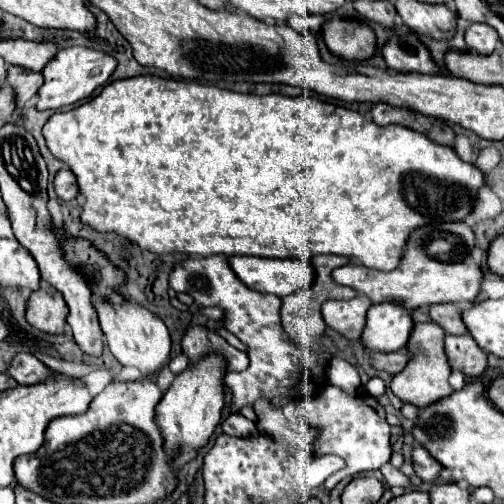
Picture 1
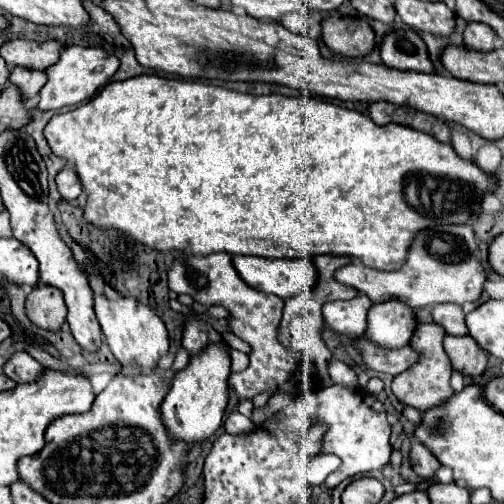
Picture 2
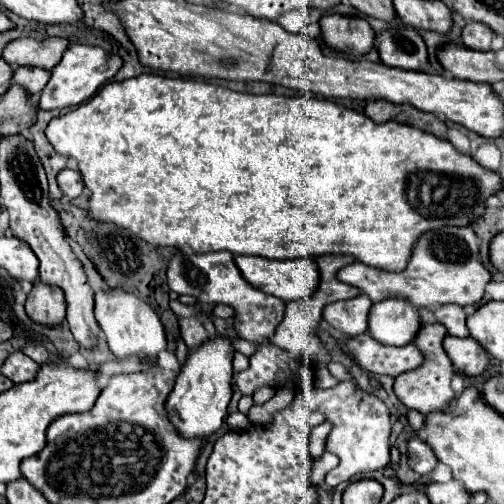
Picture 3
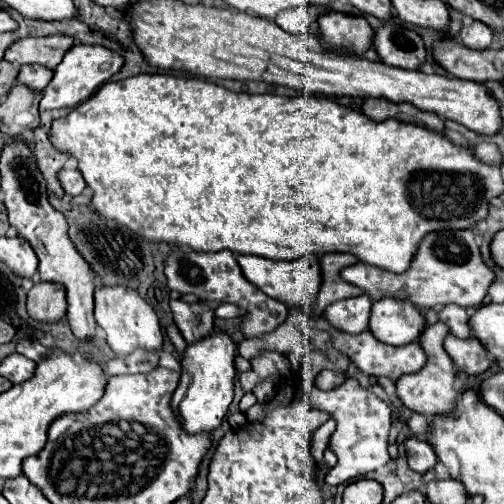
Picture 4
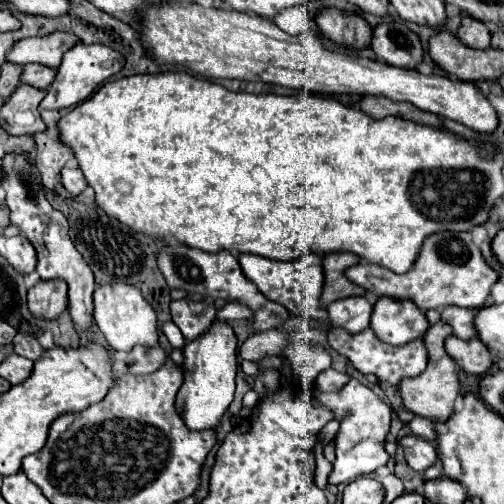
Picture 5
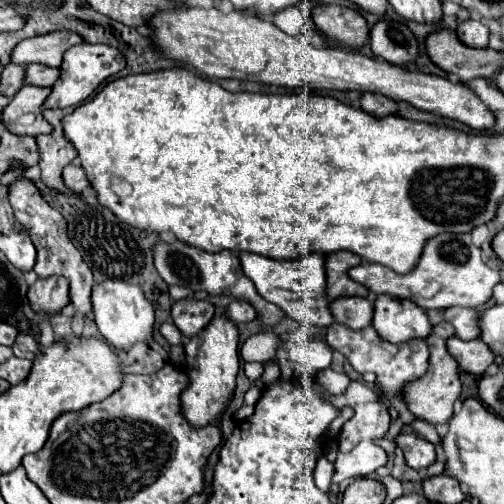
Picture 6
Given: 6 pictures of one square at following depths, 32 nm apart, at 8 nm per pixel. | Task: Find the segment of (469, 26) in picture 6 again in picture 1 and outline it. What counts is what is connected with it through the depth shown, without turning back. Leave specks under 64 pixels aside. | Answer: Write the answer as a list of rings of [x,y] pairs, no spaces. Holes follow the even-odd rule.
[[[472,24],[472,28],[466,32],[468,48],[478,54],[492,54],[498,40],[498,32],[488,24]]]

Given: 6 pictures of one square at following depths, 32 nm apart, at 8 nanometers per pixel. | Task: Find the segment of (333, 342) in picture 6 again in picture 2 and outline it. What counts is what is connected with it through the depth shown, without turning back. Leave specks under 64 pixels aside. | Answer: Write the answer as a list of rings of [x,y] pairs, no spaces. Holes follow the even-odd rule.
[[[364,336],[358,338],[358,346],[362,350],[362,358],[368,368],[372,368],[376,372],[386,372],[392,376],[410,368],[418,358],[418,354],[410,346],[404,346],[398,350],[384,350],[384,348],[370,344]]]

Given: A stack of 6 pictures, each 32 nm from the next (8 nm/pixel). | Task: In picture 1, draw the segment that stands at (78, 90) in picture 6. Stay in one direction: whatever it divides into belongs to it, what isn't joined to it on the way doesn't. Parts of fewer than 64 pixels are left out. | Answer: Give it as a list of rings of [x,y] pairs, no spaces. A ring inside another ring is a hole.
[[[72,46],[72,48],[58,50],[58,54],[42,70],[44,84],[38,90],[36,108],[38,110],[48,110],[48,108],[56,110],[60,106],[68,106],[68,104],[88,98],[96,88],[106,84],[106,80],[114,72],[114,68],[116,68],[116,60],[112,60],[112,56],[108,56],[104,52],[96,52],[96,50],[90,50],[84,46]]]

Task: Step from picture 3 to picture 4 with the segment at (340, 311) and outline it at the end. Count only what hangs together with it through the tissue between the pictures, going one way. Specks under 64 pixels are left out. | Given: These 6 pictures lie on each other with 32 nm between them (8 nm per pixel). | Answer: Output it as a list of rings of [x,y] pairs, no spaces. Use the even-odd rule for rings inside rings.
[[[362,294],[358,298],[338,300],[338,302],[332,302],[324,310],[324,318],[340,332],[360,334],[368,328],[370,306],[372,306],[372,300],[366,294]]]

